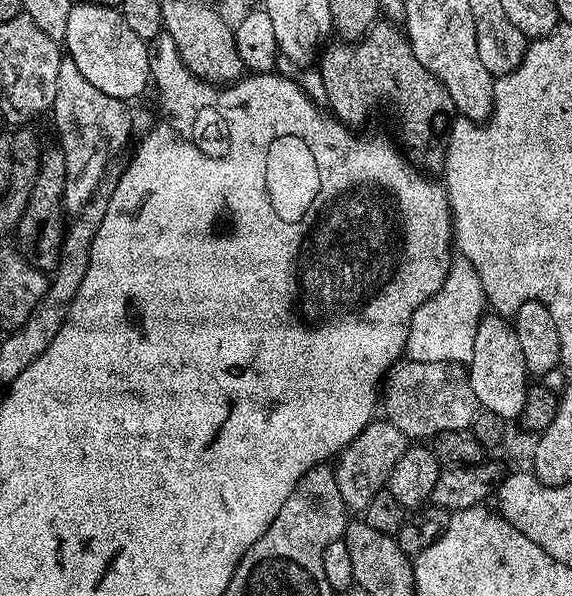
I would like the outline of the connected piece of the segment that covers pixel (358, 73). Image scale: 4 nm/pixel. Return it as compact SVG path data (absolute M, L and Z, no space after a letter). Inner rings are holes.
M377 22L358 42L335 42L332 48L324 47L317 60L318 68L327 95L326 107L335 119L348 126L359 126L355 124L365 123L378 104L388 104L399 119L402 147L412 157L415 155L420 165L428 164L435 169L442 165L447 134L456 115L455 103L441 81L417 62L417 54L413 54L411 43L400 27L391 22Z

